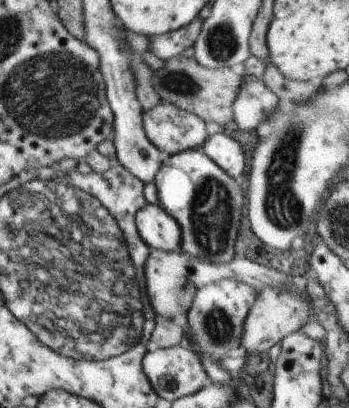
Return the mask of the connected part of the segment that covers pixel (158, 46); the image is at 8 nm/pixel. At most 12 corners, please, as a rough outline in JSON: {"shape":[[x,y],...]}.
{"shape":[[202,21],[149,37],[147,50],[163,61],[194,45]]}

